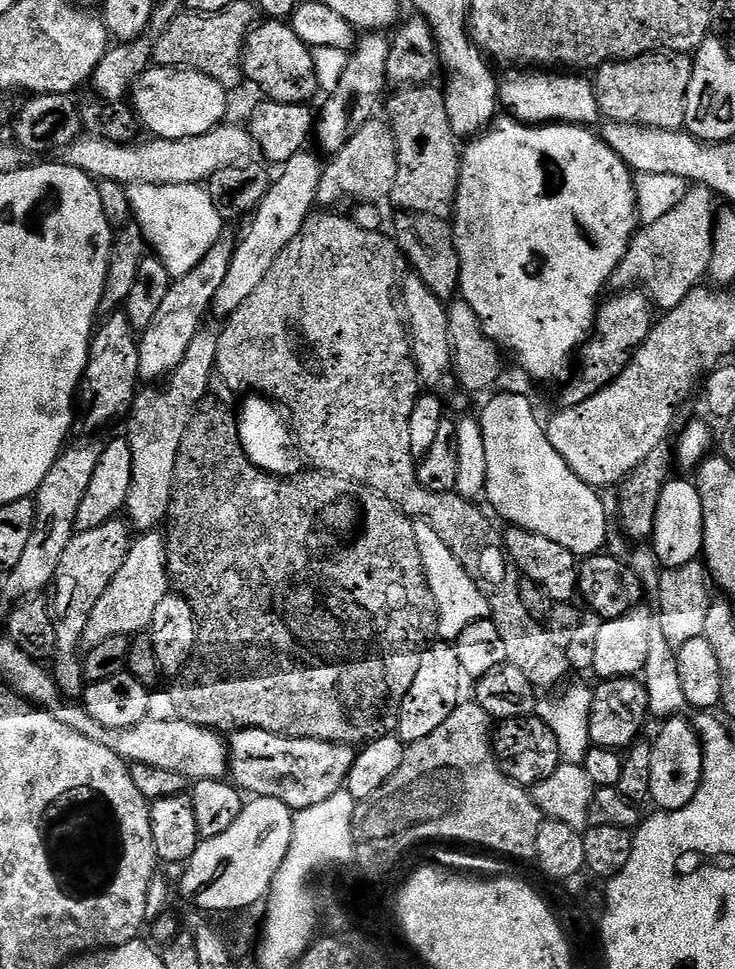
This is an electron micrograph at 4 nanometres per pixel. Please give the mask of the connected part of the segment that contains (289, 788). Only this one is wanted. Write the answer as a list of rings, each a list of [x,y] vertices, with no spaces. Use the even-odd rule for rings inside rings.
[[[242,728],[231,733],[228,745],[228,771],[231,783],[253,797],[265,796],[266,798],[279,798],[288,808],[299,810],[318,806],[318,802],[326,802],[330,794],[341,791],[345,787],[350,766],[356,761],[357,749],[351,744],[331,744],[321,740],[303,740],[285,737],[258,730],[257,728]]]

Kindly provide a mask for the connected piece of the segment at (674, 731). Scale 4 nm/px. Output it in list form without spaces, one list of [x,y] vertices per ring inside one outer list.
[[[668,718],[651,741],[652,757],[650,758],[650,800],[656,803],[657,809],[673,812],[682,810],[694,798],[702,778],[704,765],[704,748],[691,719]]]

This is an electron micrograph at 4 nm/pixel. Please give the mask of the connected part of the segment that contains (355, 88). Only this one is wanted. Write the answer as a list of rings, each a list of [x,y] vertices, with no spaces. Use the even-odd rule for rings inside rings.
[[[365,31],[356,41],[355,48],[348,52],[346,71],[342,73],[342,82],[338,82],[338,90],[327,97],[324,109],[318,112],[314,120],[314,140],[327,154],[335,154],[342,150],[346,142],[364,125],[373,119],[376,112],[381,111],[385,99],[387,70],[392,41],[383,31]],[[385,36],[385,37],[384,37]],[[384,96],[384,97],[383,97]],[[380,99],[381,104],[380,104]]]

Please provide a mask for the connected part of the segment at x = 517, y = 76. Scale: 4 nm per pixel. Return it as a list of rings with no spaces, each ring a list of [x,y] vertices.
[[[508,70],[504,78],[499,81],[499,103],[505,108],[508,107],[507,115],[513,120],[520,121],[521,124],[530,124],[533,126],[539,126],[541,124],[551,124],[553,122],[559,122],[561,124],[578,124],[581,126],[592,126],[595,125],[595,120],[601,119],[600,107],[598,106],[598,98],[596,97],[596,89],[591,79],[583,80],[583,75],[580,74],[562,74],[566,76],[547,76],[549,74],[544,70]]]

